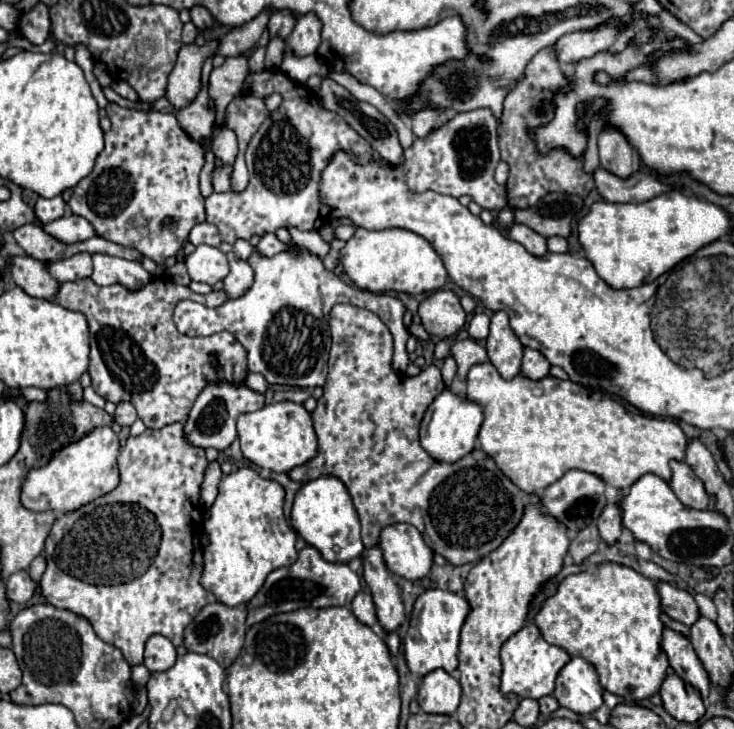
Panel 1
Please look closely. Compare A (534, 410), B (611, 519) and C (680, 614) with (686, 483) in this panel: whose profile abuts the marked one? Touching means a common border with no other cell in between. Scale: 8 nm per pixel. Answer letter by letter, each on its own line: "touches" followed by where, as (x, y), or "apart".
A: touches (670, 468)
B: apart
C: apart

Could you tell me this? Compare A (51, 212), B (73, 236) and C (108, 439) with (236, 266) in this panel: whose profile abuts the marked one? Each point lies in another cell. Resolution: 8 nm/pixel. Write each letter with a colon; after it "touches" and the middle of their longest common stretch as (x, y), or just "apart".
A: apart
B: apart
C: apart

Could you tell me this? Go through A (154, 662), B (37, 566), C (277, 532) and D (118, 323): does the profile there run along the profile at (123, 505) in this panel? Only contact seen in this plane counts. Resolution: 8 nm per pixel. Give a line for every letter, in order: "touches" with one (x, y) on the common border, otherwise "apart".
A: touches (151, 636)
B: touches (44, 570)
C: touches (201, 577)
D: touches (165, 425)

